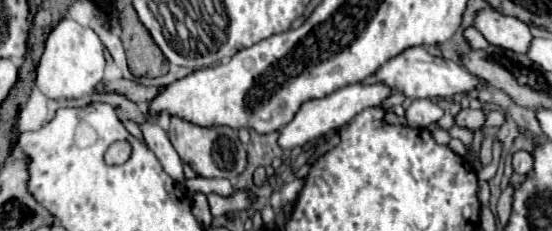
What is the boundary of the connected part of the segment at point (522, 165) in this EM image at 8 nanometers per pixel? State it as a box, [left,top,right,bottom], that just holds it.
[513,151,533,175]

